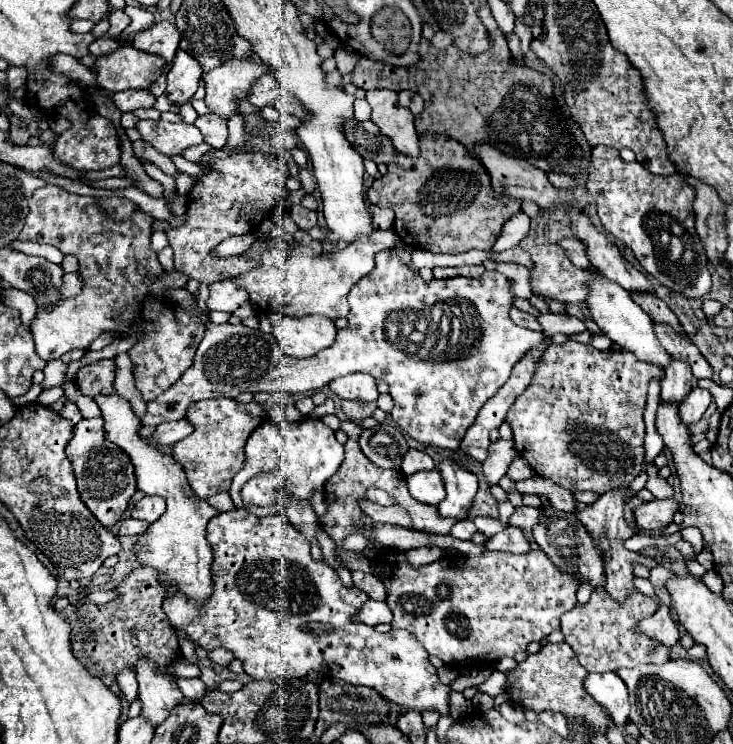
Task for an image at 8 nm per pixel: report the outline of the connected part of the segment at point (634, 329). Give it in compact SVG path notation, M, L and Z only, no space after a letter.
M589 268L589 270L599 276L599 280L595 280L595 284L591 284L591 300L587 300L591 316L597 322L597 326L605 332L605 336L609 336L613 342L617 342L625 350L633 352L639 360L651 362L659 368L667 368L671 364L671 354L661 346L661 342L653 330L653 320L649 318L649 314L643 312L643 308L639 304L635 304L631 294L623 292L623 288L619 288L619 284L607 280L595 268Z

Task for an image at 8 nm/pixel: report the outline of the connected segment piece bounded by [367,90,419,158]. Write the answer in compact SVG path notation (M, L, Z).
M369 90L367 102L371 104L371 120L379 126L379 130L389 136L399 148L401 154L417 158L419 156L419 138L413 126L411 110L399 106L397 92L393 90Z

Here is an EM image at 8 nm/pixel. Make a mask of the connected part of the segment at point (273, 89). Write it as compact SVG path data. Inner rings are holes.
M265 74L263 78L259 78L259 84L253 88L249 102L257 108L265 108L265 106L273 106L275 98L281 94L281 88L277 84L277 80L271 74Z

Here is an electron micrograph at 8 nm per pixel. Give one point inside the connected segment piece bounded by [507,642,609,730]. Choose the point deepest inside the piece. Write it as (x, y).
(552, 679)

